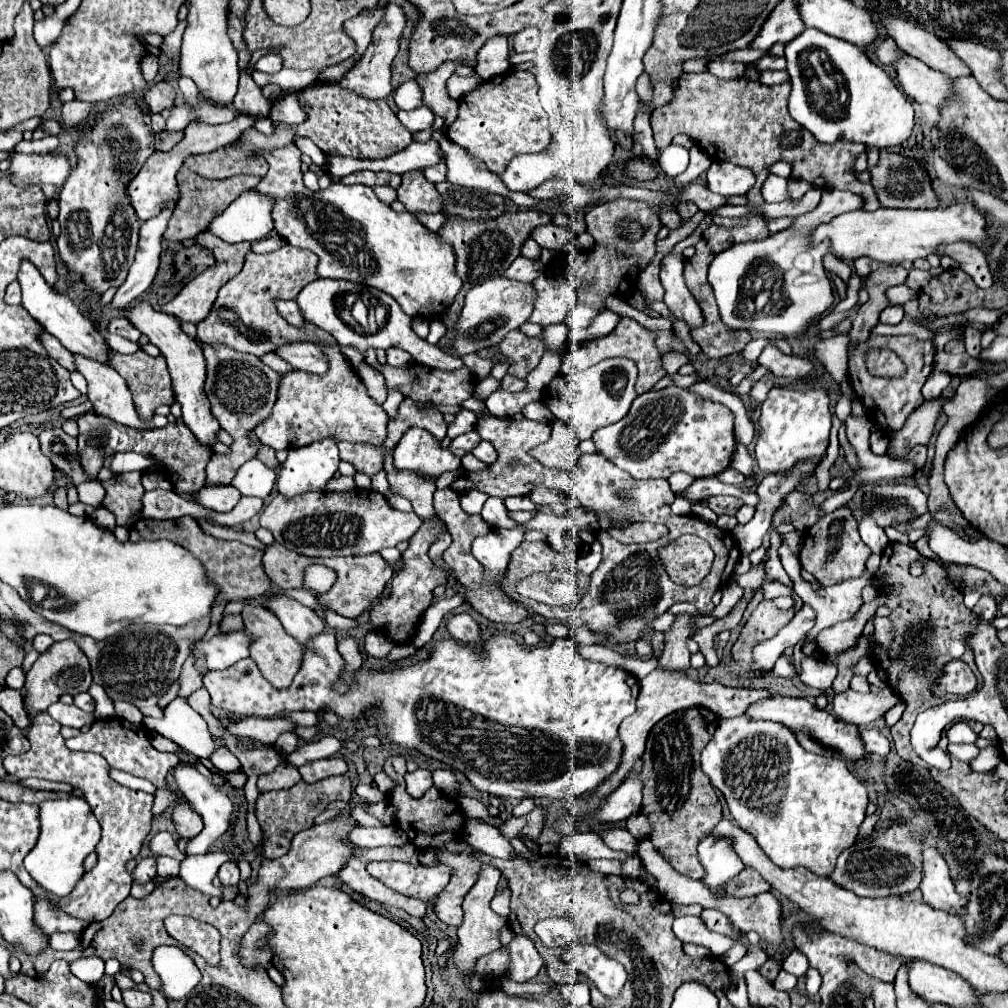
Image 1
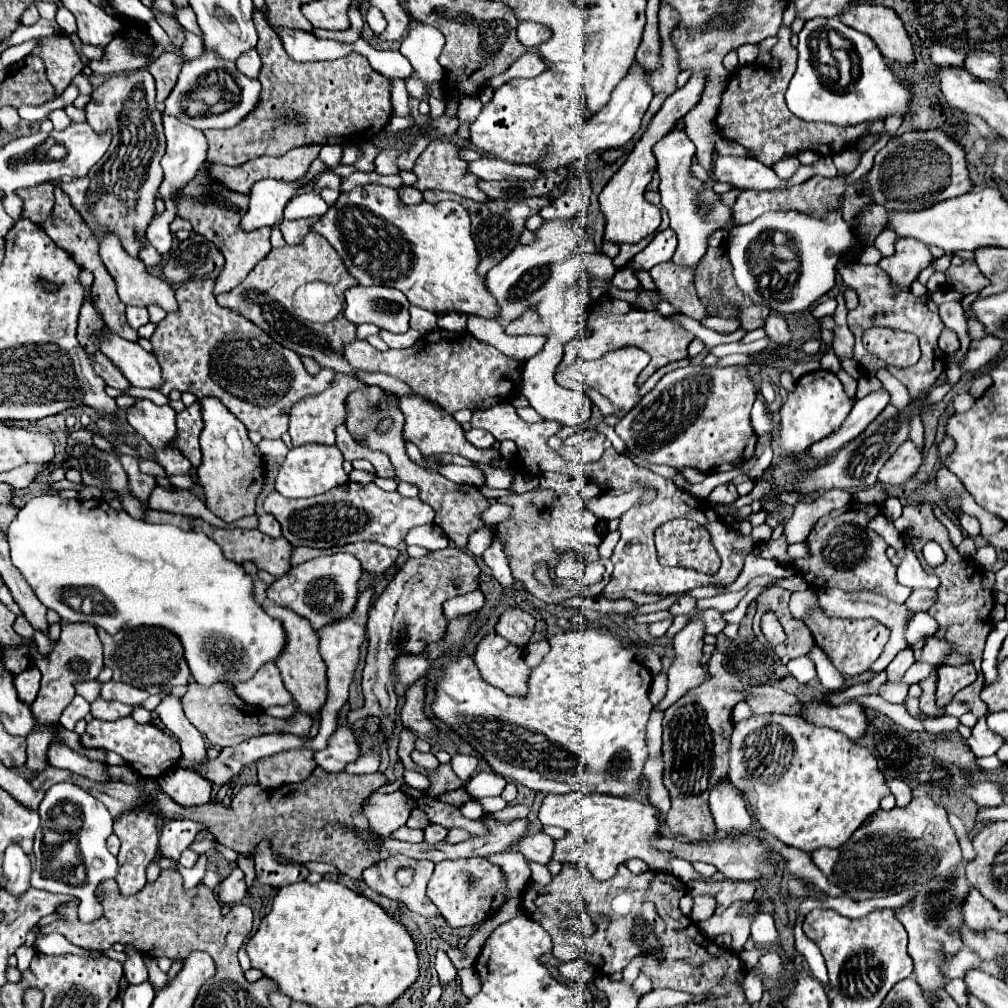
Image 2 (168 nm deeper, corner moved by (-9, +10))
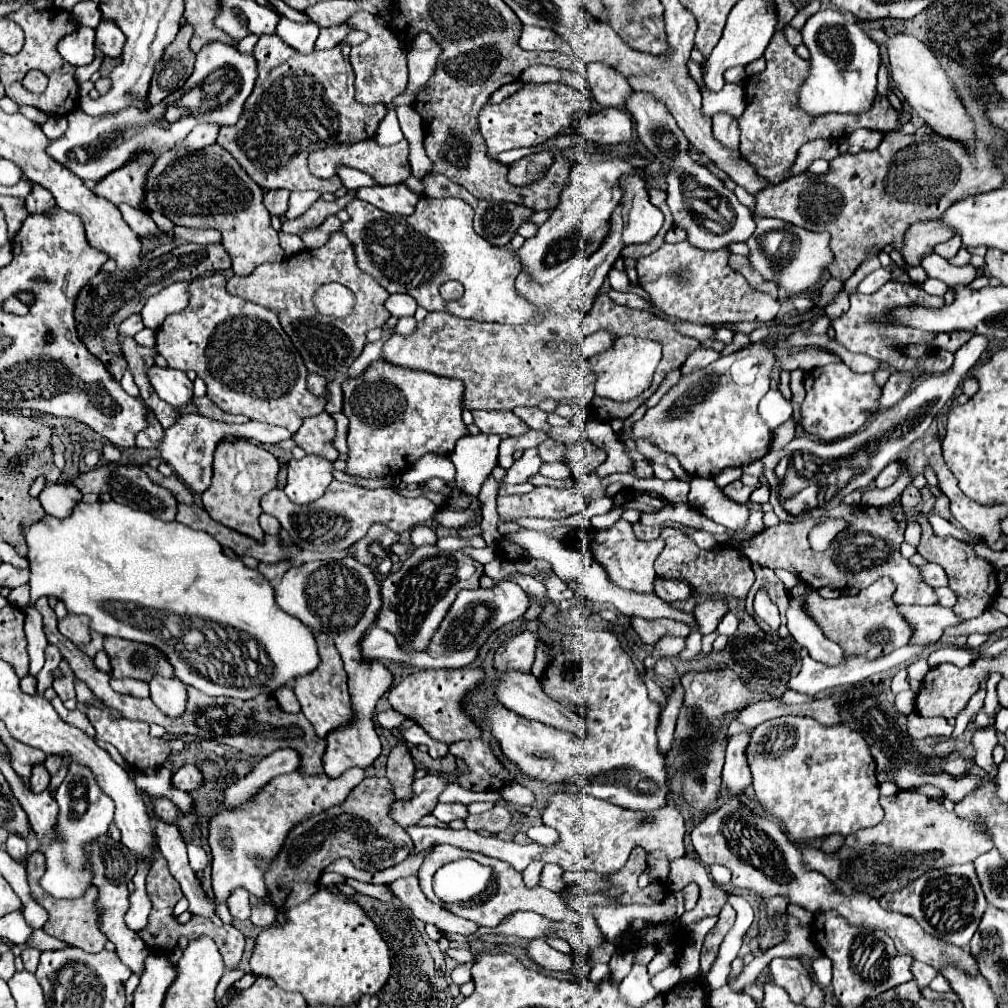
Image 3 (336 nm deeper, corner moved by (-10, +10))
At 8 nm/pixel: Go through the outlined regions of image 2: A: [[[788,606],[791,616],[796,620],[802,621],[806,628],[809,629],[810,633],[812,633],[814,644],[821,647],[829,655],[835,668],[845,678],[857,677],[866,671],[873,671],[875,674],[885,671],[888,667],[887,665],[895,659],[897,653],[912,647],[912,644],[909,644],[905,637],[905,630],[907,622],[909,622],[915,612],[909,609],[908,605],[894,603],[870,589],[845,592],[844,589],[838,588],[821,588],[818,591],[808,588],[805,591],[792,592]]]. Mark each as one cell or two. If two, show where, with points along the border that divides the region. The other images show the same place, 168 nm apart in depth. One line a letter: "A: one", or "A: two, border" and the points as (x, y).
A: two, border (817, 591), (817, 601), (827, 615), (872, 617), (889, 630), (888, 640), (870, 670)

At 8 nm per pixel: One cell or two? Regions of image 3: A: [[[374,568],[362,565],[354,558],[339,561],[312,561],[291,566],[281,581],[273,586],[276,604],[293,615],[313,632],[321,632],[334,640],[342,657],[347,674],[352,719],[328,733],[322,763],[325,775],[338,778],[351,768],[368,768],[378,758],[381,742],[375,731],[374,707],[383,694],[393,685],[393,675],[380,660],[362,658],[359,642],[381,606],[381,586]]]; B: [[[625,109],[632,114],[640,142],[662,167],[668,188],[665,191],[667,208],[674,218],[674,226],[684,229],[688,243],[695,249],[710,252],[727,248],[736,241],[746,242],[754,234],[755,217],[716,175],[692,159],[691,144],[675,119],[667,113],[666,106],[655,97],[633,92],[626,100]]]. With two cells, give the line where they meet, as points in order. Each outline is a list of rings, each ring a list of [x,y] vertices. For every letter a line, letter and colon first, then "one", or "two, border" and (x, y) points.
A: one
B: one

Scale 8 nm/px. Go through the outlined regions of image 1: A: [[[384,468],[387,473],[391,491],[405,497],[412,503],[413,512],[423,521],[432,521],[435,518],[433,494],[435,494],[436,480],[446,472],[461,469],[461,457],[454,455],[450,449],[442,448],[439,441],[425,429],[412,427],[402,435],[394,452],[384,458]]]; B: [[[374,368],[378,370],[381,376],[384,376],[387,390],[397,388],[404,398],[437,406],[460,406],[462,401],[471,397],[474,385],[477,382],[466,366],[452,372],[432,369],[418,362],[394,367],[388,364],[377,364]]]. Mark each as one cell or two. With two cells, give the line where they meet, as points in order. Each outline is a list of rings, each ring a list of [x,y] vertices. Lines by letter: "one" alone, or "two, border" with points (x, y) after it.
A: two, border (393, 452), (392, 463), (397, 471), (410, 470), (435, 480)
B: one

